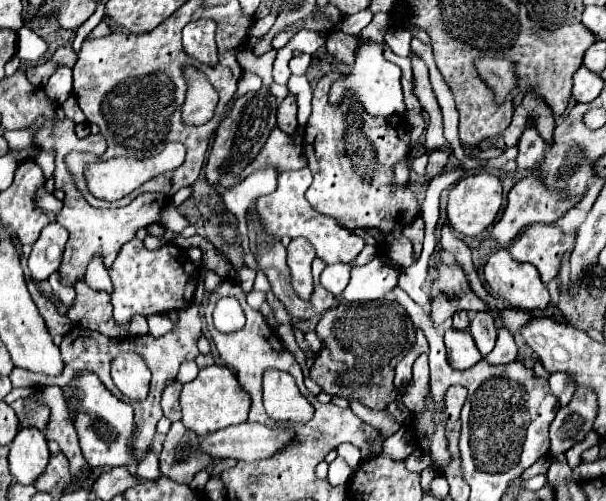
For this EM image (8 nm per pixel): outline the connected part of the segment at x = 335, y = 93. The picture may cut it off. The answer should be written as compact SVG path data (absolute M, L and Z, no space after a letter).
M358 37L358 49L354 67L348 75L342 75L340 79L332 81L328 103L330 105L342 105L344 99L352 99L362 105L362 109L372 117L390 117L390 115L404 115L404 95L400 85L400 67L384 59L384 45L376 43L372 39Z

